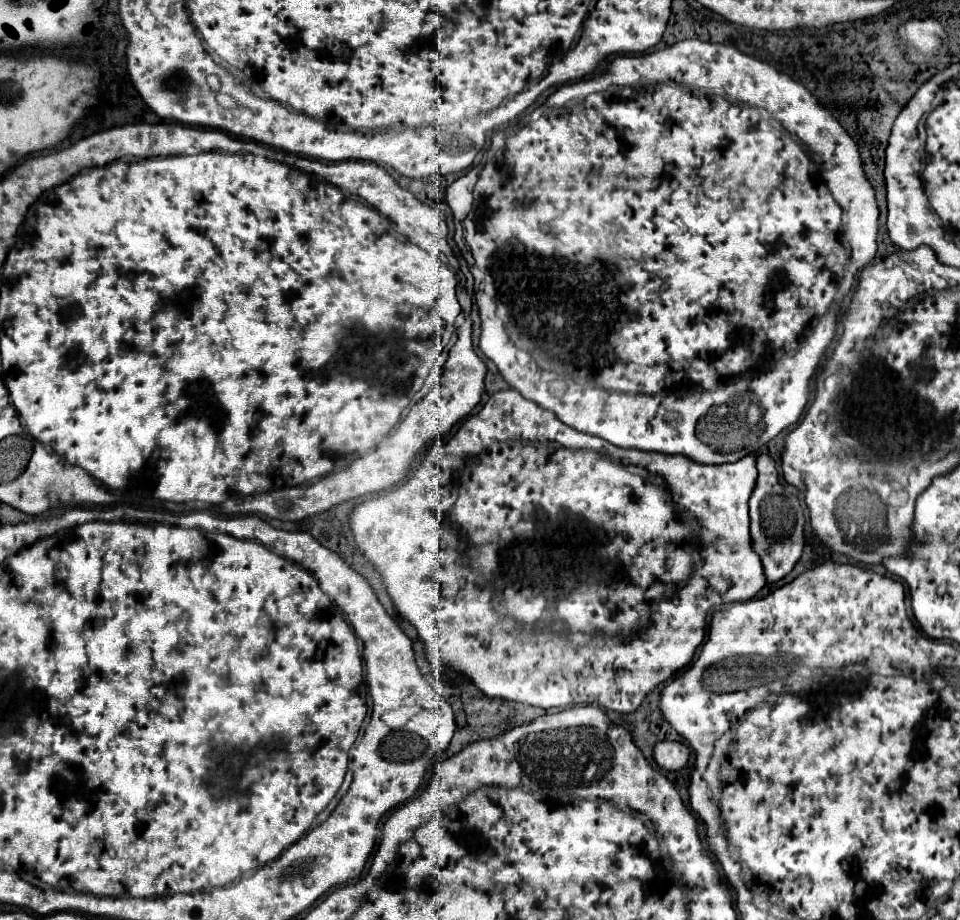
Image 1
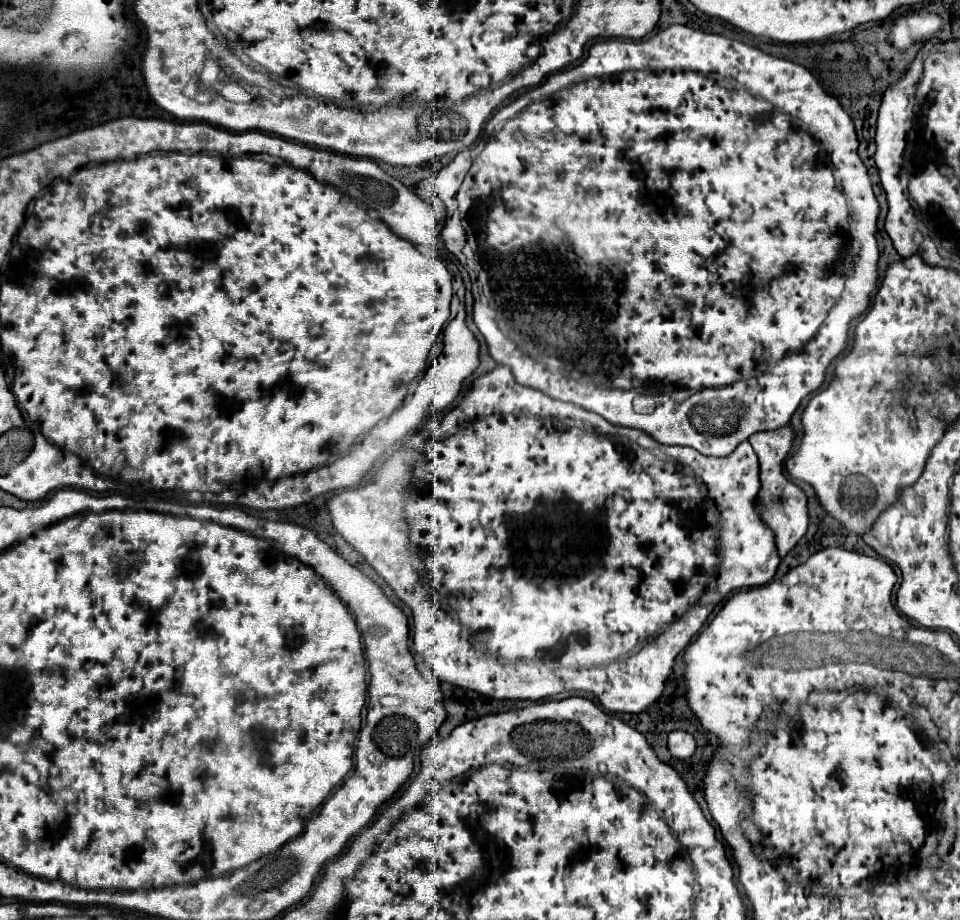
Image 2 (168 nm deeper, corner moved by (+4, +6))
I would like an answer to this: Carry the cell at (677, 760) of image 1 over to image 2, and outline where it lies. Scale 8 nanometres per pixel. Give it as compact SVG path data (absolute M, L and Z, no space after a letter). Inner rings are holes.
M674 730L668 734L668 750L674 758L678 760L684 760L684 758L690 758L696 750L696 740L692 734L688 732L682 732L682 730Z

